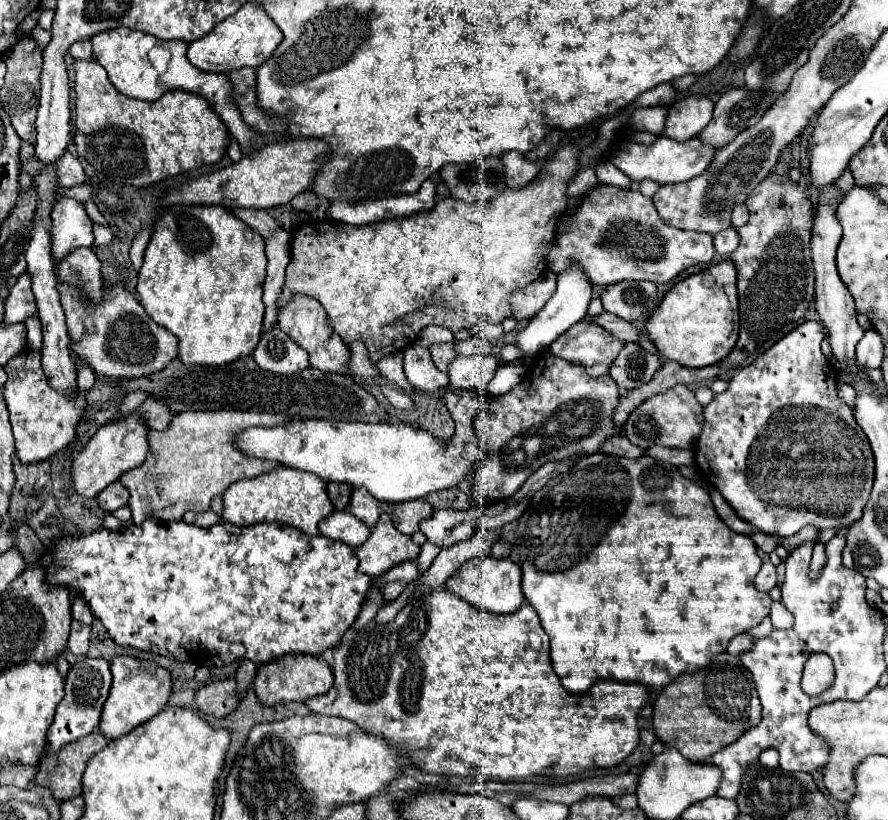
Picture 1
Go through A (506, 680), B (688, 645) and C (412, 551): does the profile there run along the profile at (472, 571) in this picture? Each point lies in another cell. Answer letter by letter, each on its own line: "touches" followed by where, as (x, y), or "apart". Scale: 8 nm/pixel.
A: touches (481, 608)
B: touches (521, 583)
C: apart

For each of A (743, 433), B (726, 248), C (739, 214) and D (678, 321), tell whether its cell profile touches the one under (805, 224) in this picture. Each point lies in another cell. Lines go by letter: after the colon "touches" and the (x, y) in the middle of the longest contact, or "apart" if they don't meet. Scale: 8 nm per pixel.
A: touches (769, 346)
B: touches (738, 242)
C: touches (748, 216)
D: touches (709, 364)

